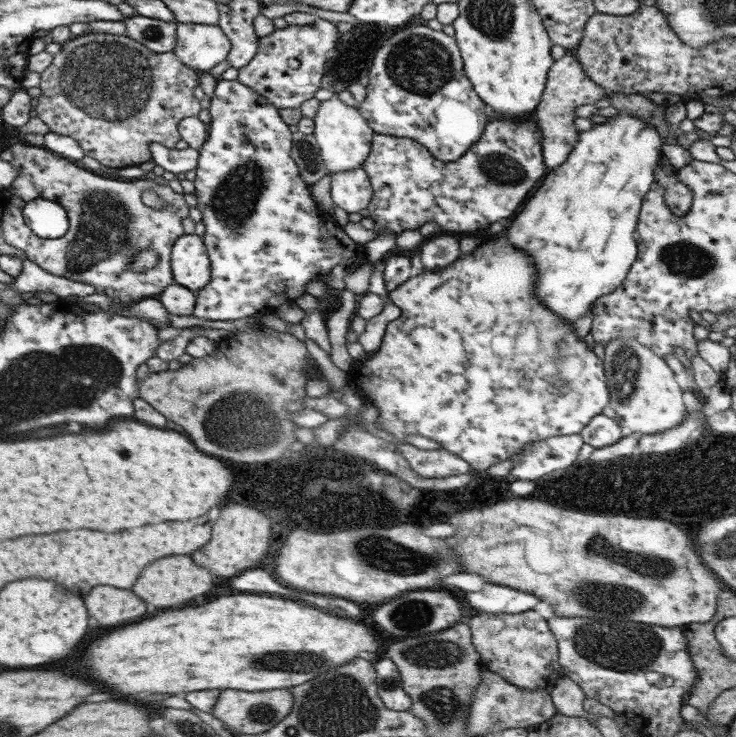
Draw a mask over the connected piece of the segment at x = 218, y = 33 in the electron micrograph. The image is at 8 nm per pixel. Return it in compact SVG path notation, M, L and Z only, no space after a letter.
M176 23L176 43L171 52L186 67L207 72L223 62L230 42L217 25Z

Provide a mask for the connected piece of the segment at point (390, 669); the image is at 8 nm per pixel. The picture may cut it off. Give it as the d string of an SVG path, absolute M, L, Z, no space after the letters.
M387 657L374 662L376 693L385 708L392 711L407 711L410 698L403 692L401 681L393 661Z

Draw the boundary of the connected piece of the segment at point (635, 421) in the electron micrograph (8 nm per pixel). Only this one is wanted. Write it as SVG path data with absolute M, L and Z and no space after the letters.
M624 337L611 339L604 346L602 365L606 382L605 388L609 395L608 406L617 414L614 421L620 428L628 428L629 433L637 432L637 434L648 435L675 427L684 418L686 411L683 401L681 401L682 391L673 379L674 373L671 372L665 361L650 348L639 344L635 339Z

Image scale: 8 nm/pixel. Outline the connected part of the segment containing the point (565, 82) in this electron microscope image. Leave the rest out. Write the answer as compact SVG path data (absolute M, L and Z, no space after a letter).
M571 52L552 62L546 74L540 101L532 115L540 128L542 159L546 168L552 169L559 166L577 142L578 130L573 126L573 121L577 118L574 115L575 108L581 104L594 104L600 98L606 98L607 93L606 89L595 84L584 73L584 69Z

